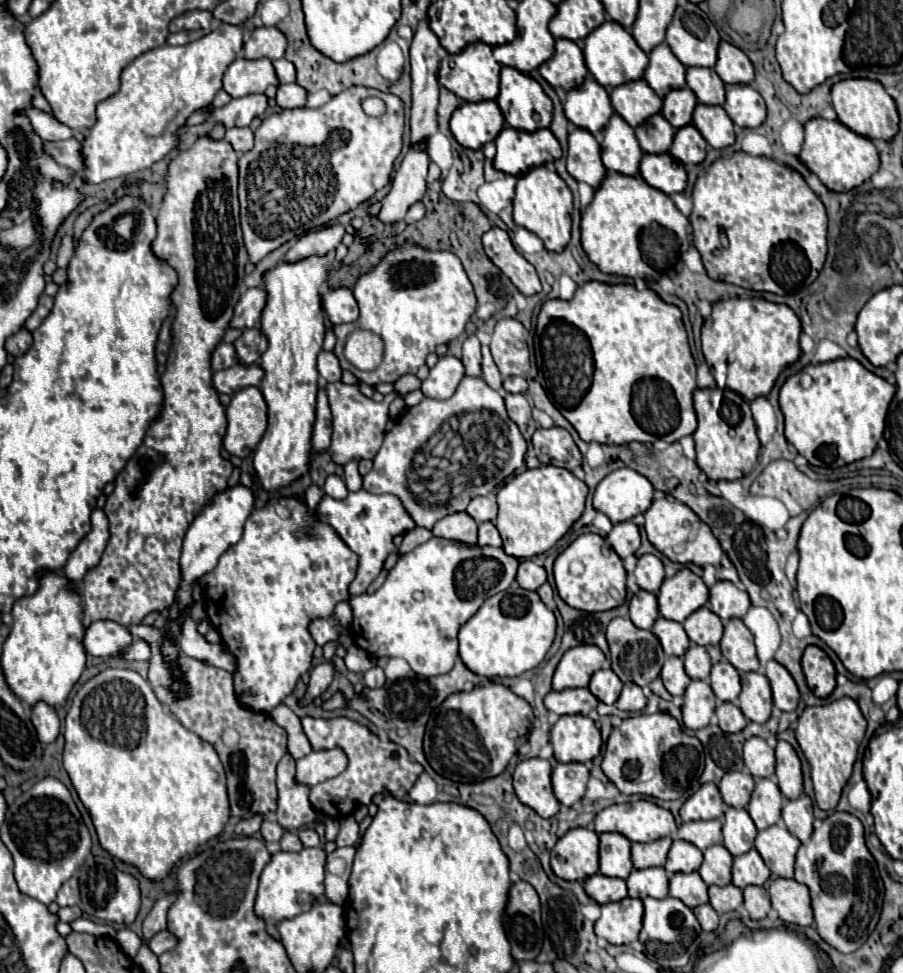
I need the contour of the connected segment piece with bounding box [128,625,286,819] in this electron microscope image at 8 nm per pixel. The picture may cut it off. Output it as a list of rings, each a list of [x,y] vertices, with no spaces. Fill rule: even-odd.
[[[130,625],[128,631],[134,637],[142,637],[152,645],[148,681],[156,697],[160,699],[160,703],[166,705],[188,731],[208,741],[216,749],[218,757],[222,759],[222,765],[226,769],[226,779],[228,779],[228,797],[230,797],[232,815],[244,819],[252,815],[274,813],[276,797],[278,797],[276,765],[280,757],[286,753],[286,731],[278,727],[268,713],[252,711],[236,699],[232,673],[218,667],[204,665],[186,655],[180,659],[180,667],[186,671],[190,695],[186,699],[176,699],[168,691],[170,667],[160,659],[160,629],[146,627],[146,625]]]

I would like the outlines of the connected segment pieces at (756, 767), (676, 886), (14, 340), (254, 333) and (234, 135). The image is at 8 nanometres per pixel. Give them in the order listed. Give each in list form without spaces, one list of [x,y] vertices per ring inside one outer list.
[[[752,737],[744,743],[744,763],[754,777],[772,777],[776,767],[774,749],[760,737]]]
[[[676,873],[670,877],[670,895],[684,901],[688,907],[698,907],[708,903],[708,887],[702,877],[694,873]]]
[[[22,327],[18,333],[14,333],[14,335],[8,339],[6,349],[8,349],[10,355],[20,355],[20,353],[24,353],[30,345],[32,345],[32,333],[30,333],[26,327]]]
[[[258,325],[252,329],[244,329],[244,333],[234,341],[236,353],[238,353],[240,361],[246,365],[260,361],[260,355],[266,349],[266,345],[268,345],[268,341]]]
[[[230,127],[224,139],[228,139],[228,143],[232,143],[238,153],[246,153],[254,147],[254,133],[250,127]]]

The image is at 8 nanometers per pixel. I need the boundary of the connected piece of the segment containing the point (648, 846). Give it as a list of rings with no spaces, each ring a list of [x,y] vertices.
[[[658,839],[652,843],[632,843],[632,863],[636,869],[660,867],[666,863],[672,839]]]

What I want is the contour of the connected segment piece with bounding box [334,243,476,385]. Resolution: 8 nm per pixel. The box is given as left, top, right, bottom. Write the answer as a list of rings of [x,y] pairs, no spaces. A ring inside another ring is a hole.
[[[404,243],[402,247],[388,251],[376,267],[360,275],[354,285],[354,295],[360,305],[360,317],[352,323],[334,325],[334,355],[342,369],[348,369],[358,381],[368,385],[384,381],[394,383],[406,373],[416,375],[416,371],[424,365],[426,355],[432,353],[436,345],[458,337],[476,309],[474,289],[460,259],[452,251],[428,251],[412,243]],[[356,329],[382,333],[386,351],[376,371],[358,371],[342,353],[348,331]]]

